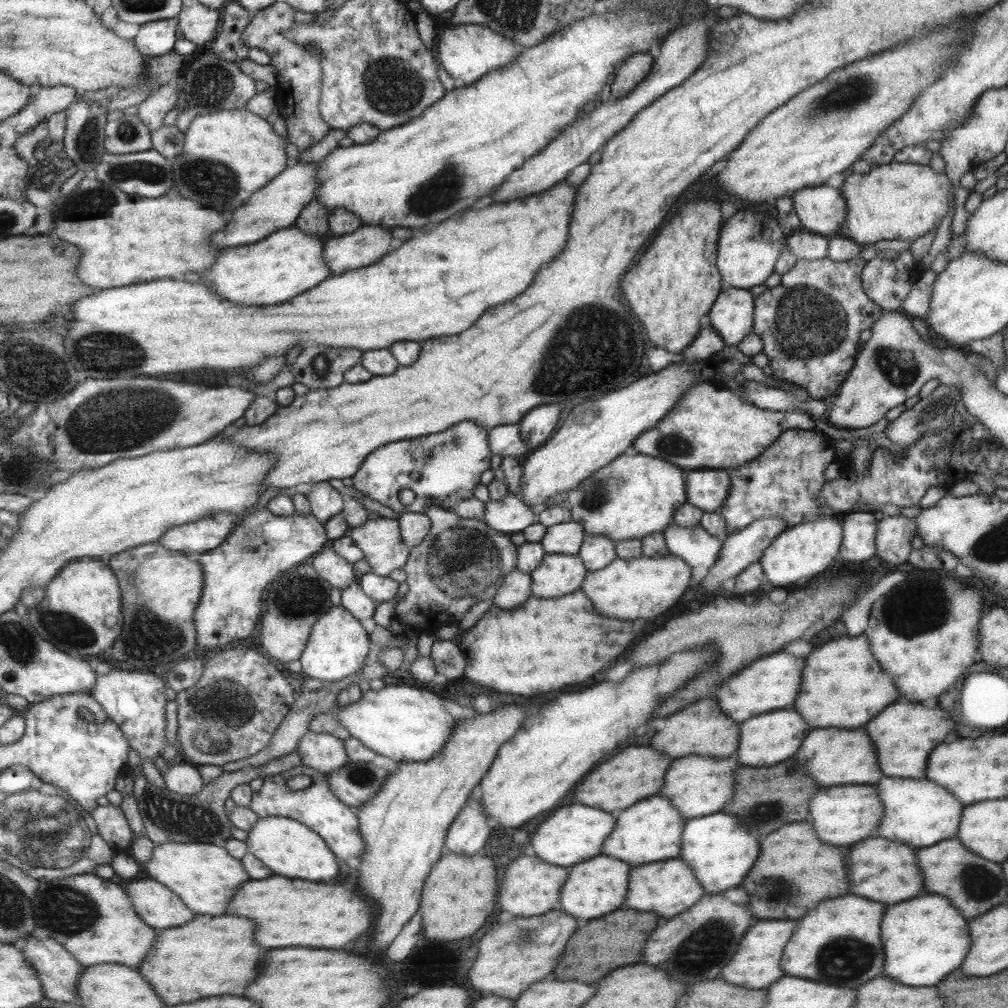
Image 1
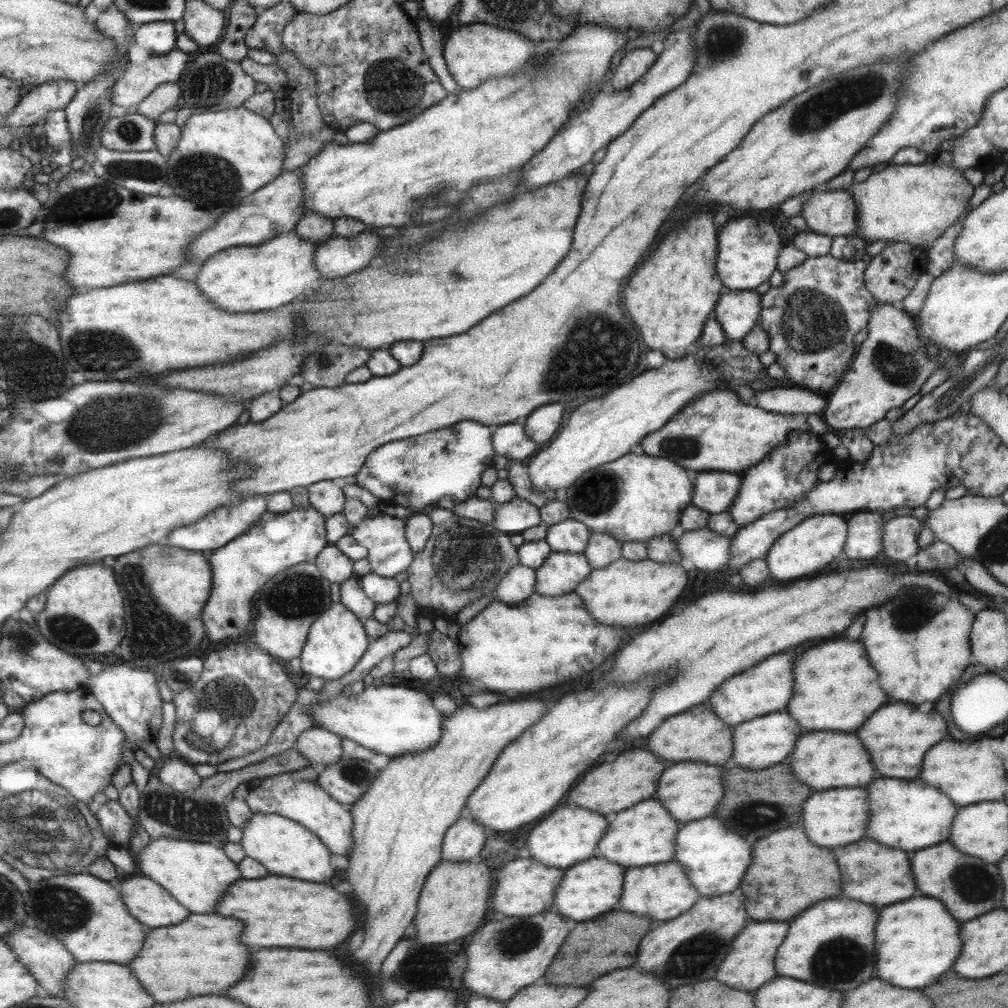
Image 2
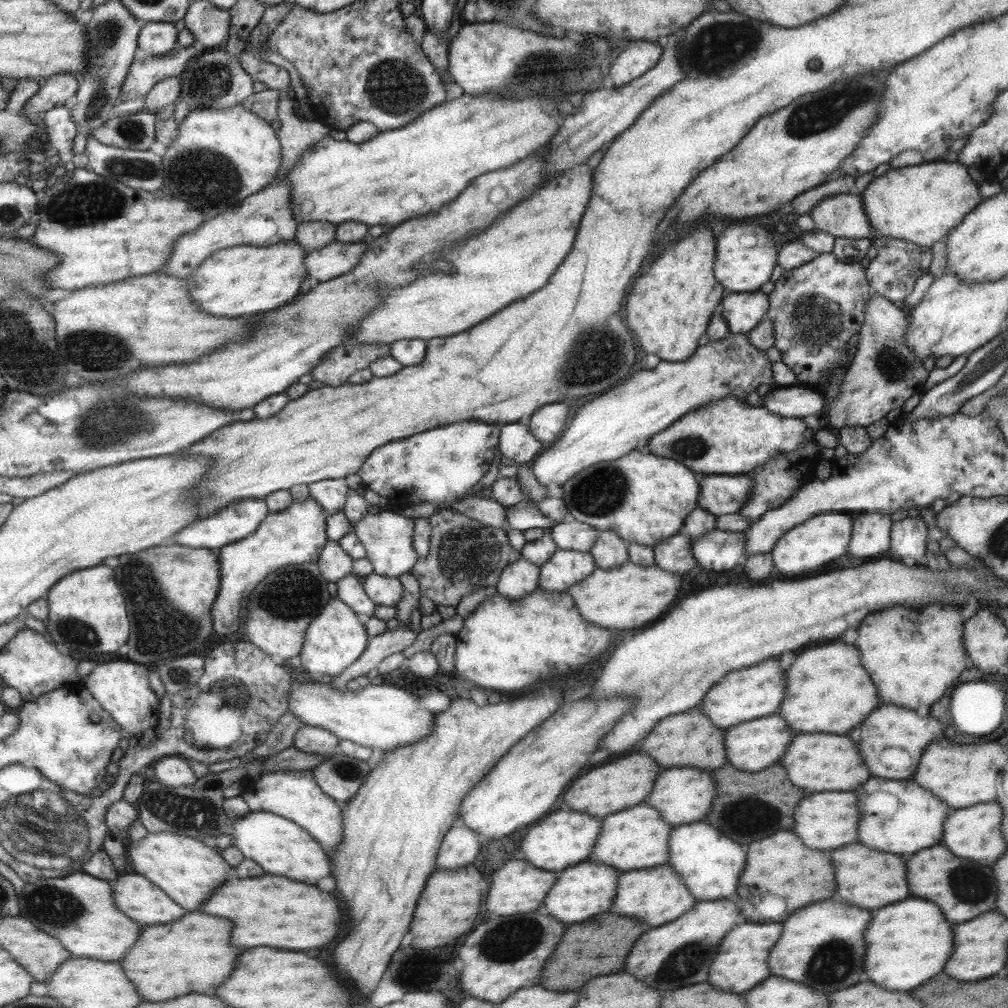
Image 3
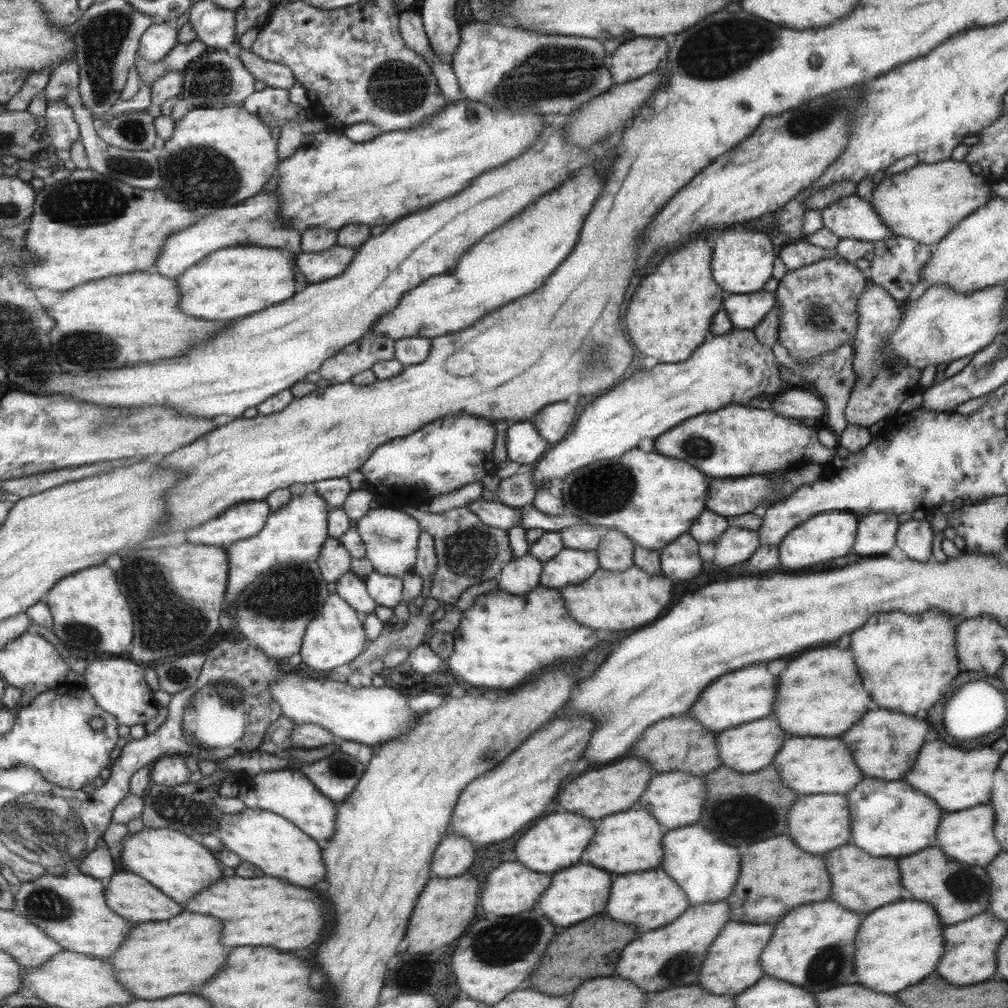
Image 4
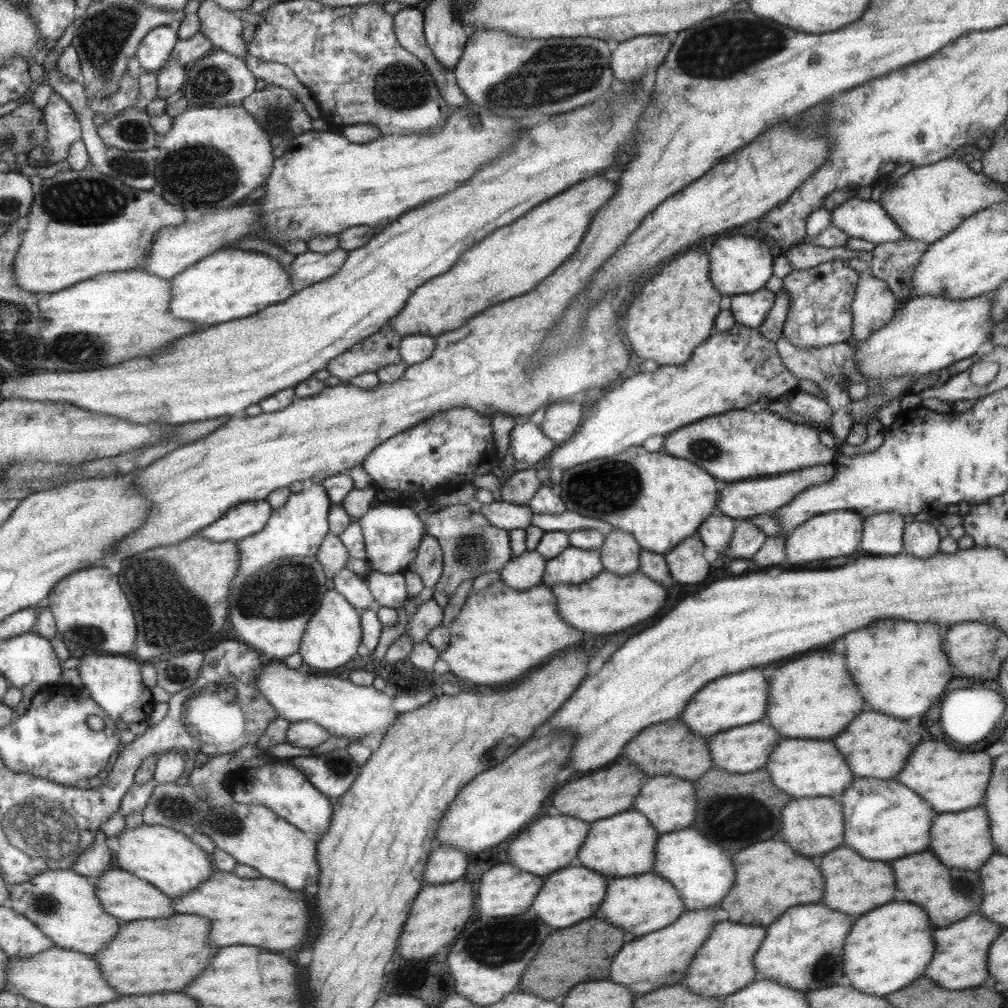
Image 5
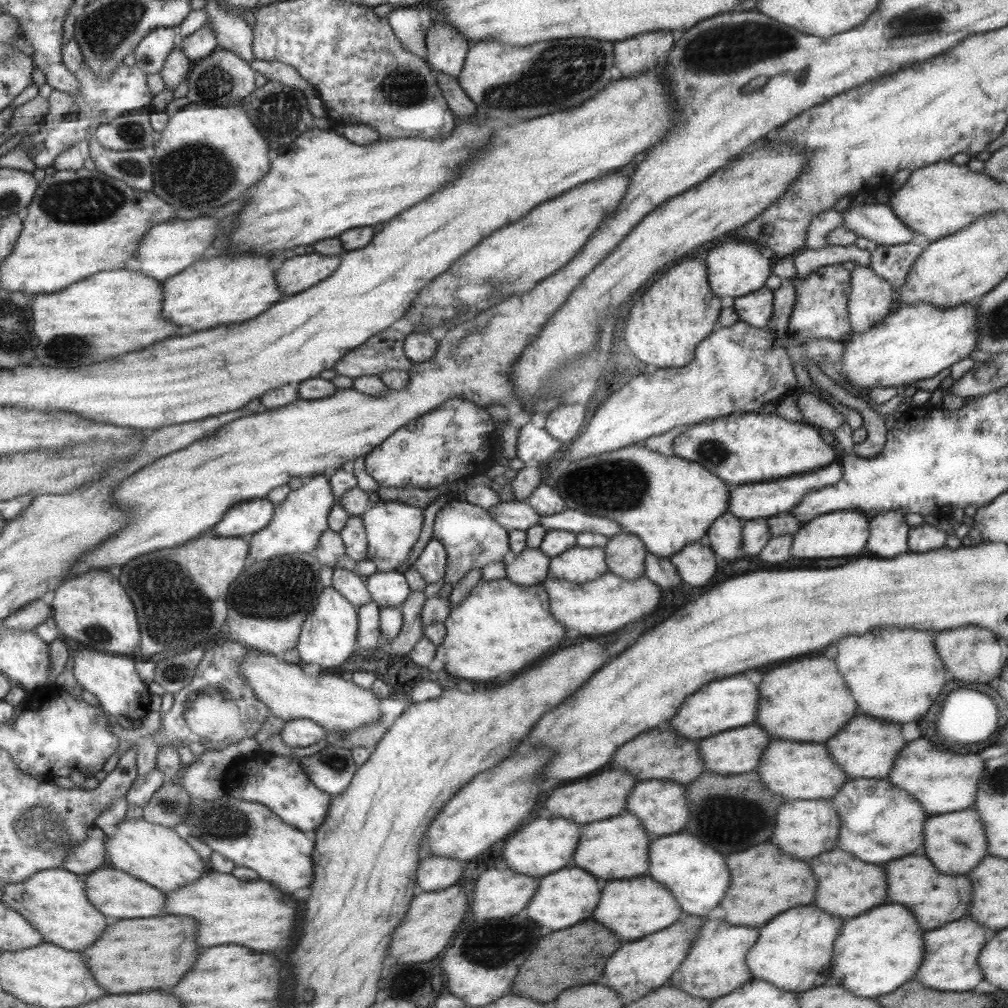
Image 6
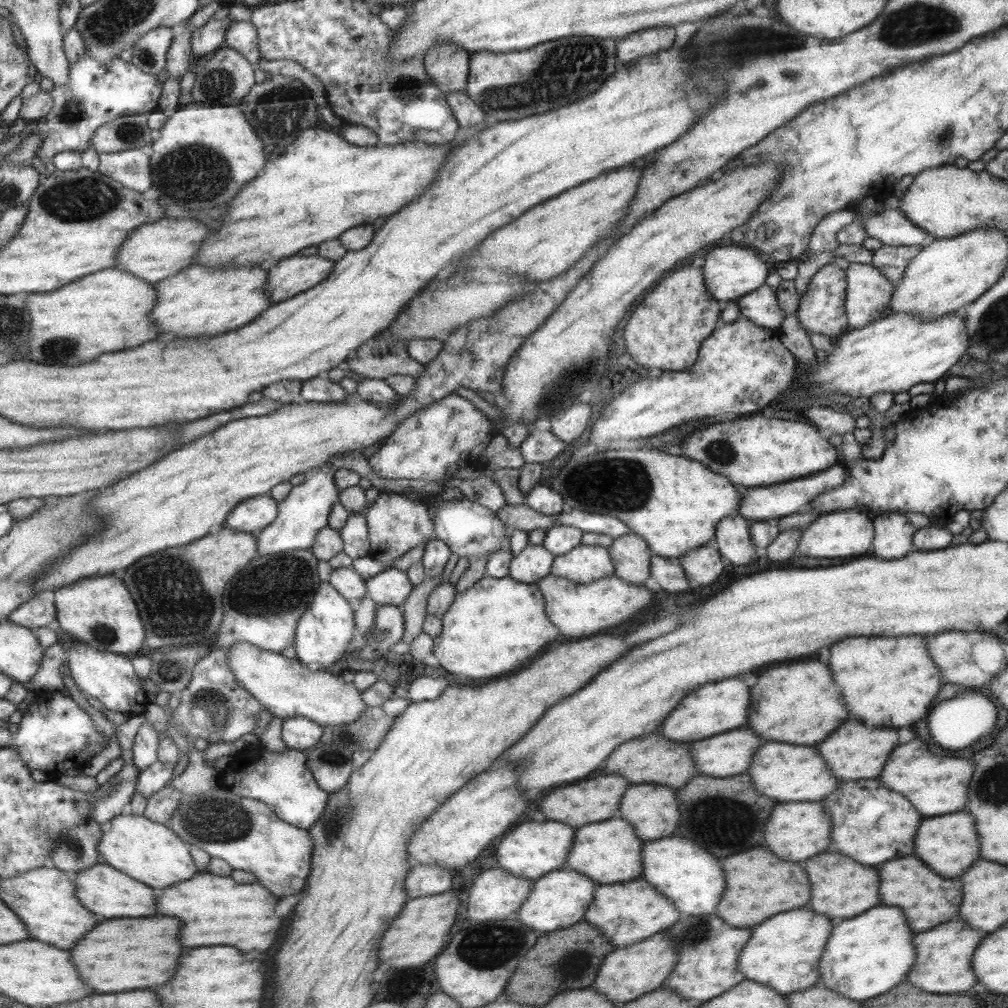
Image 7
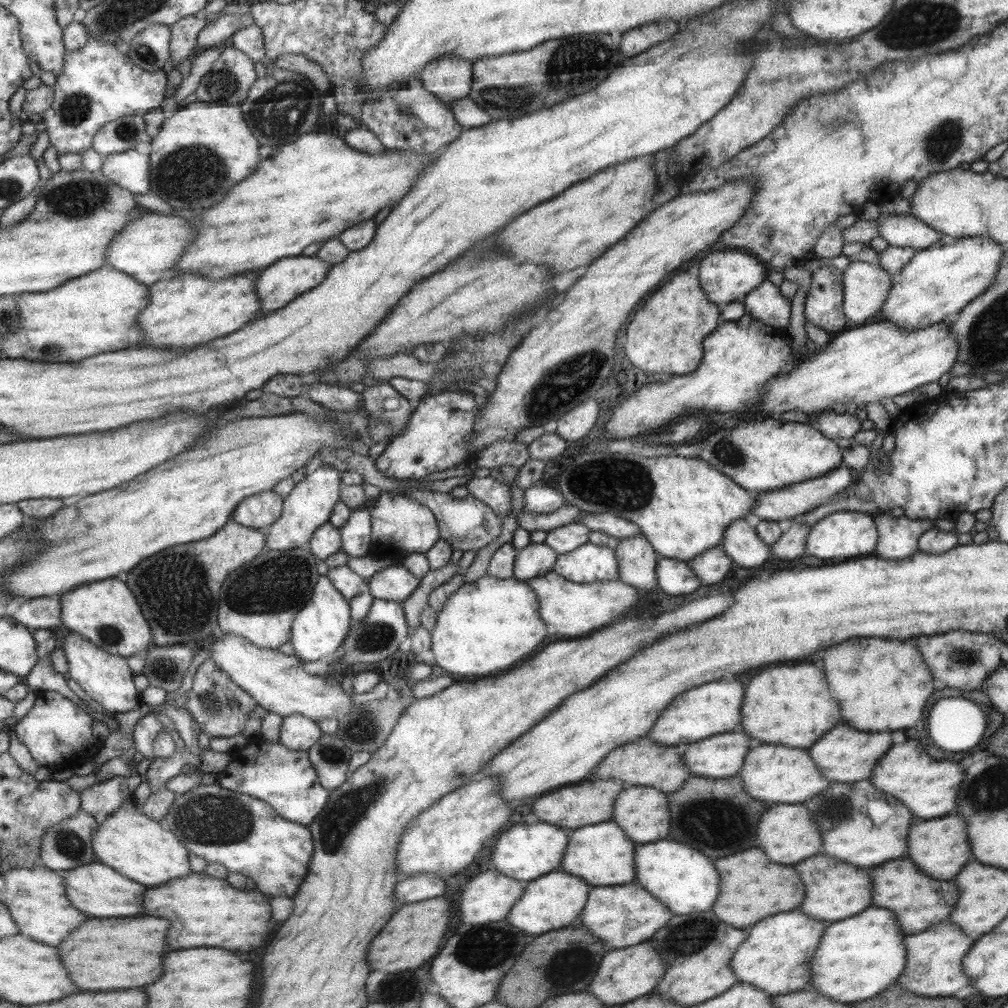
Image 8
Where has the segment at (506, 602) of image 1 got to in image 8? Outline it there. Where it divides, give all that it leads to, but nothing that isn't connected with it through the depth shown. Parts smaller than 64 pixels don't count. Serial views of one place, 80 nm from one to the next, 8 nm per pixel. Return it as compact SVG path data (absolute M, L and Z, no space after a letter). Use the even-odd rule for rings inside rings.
M544 542L529 543L517 551L513 566L513 577L523 581L543 576L551 571L557 555Z

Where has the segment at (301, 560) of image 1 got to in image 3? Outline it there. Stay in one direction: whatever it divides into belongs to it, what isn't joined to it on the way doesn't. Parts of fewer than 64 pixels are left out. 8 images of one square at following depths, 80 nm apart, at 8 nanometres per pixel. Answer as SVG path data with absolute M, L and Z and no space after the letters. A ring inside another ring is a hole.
M308 496L303 502L292 502L284 510L268 513L250 536L219 550L223 566L222 589L212 608L217 634L227 636L242 630L243 600L271 572L287 564L316 562L327 543L326 516L319 503Z

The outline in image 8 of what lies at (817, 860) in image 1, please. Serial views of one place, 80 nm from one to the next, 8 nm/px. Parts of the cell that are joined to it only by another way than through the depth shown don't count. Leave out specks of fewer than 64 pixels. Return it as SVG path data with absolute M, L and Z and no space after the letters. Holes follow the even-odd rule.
M749 848L733 856L717 858L715 868L719 872L721 886L719 898L711 910L725 924L747 930L747 926L753 926L771 914L797 909L803 902L805 890L795 868L771 862L759 848Z

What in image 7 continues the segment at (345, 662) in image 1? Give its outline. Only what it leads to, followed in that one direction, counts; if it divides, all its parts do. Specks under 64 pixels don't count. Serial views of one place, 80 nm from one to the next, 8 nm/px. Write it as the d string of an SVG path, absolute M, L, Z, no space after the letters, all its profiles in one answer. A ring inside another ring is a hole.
M327 581L317 587L311 604L299 617L297 632L294 637L296 659L305 664L329 666L337 662L341 655L351 648L350 641L354 634L352 606Z

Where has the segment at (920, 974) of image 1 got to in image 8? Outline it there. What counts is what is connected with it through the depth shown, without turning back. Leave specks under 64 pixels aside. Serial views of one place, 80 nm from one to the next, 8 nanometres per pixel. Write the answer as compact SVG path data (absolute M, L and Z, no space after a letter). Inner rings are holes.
M868 906L849 918L827 924L810 962L813 988L839 1002L859 1002L894 984L905 964L903 934L891 910Z

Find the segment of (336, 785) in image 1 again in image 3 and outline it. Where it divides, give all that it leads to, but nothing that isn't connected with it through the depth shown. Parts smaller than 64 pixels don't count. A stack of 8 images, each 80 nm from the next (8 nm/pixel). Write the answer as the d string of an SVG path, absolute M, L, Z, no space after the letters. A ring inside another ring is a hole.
M335 752L311 769L311 776L315 784L343 811L371 769L372 766L357 758Z

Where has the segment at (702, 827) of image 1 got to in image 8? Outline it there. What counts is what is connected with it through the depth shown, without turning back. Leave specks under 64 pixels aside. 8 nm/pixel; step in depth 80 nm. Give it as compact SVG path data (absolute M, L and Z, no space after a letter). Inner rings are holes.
M657 840L635 846L635 881L679 916L709 910L719 892L719 874L713 862L695 848L675 840Z

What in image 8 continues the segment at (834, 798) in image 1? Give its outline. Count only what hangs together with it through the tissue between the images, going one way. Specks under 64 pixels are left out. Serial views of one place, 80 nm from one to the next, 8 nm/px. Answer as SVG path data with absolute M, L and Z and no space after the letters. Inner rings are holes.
M775 804L765 810L757 824L757 846L777 864L797 864L804 858L816 855L822 848L822 834L815 826L810 810L801 804Z

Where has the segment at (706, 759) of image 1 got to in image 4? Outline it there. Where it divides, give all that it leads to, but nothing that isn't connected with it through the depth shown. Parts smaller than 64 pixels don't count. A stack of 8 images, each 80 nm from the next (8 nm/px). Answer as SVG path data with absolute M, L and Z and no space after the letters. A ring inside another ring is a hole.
M677 771L654 774L647 783L647 790L641 795L637 806L648 810L651 816L665 828L677 828L685 824L693 824L703 810L706 799L706 786L703 784L704 777Z

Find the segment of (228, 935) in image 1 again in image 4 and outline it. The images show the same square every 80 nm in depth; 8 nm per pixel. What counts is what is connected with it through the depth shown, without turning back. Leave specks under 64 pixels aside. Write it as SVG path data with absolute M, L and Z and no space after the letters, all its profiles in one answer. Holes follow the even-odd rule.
M185 911L183 914L179 914L179 918L167 920L167 922L139 924L139 926L135 926L135 934L131 934L131 942L127 942L127 946L123 946L123 950L119 950L119 954L115 956L115 960L113 960L115 972L119 974L119 978L123 978L127 992L131 990L137 998L143 998L143 1000L159 1000L159 998L167 998L173 994L185 994L185 992L201 994L203 986L213 976L221 974L221 970L225 968L225 964L229 960L229 954L233 952L233 948L227 948L221 942L223 928L225 928L223 920L189 911Z

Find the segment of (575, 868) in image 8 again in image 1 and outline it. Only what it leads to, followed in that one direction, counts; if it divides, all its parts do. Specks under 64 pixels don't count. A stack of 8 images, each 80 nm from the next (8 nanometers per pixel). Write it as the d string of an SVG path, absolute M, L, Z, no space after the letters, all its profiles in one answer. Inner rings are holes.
M661 794L651 795L618 812L613 832L608 834L601 845L601 855L619 859L630 866L680 856L681 833L687 817L680 815L667 797Z

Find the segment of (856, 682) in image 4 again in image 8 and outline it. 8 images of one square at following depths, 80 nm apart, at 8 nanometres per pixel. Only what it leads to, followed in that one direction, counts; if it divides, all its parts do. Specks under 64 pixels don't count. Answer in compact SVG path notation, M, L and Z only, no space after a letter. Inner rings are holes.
M799 664L799 666L777 666L767 668L759 676L753 676L741 706L741 724L743 730L761 743L783 745L799 749L807 749L813 742L823 736L823 732L831 730L835 724L841 722L839 706L833 700L829 686L825 682L825 674L821 668L815 668L813 664Z

